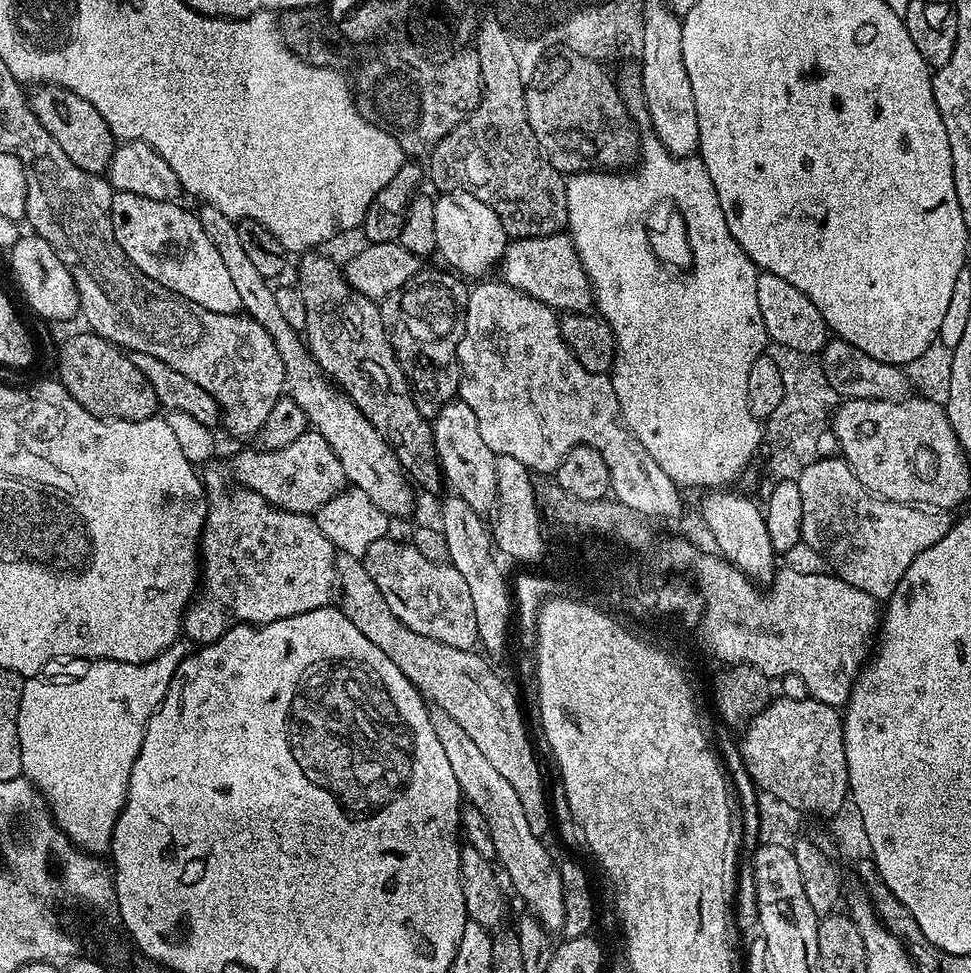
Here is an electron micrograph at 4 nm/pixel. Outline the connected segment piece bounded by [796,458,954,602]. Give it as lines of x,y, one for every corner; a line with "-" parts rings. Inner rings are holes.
819,458
798,472
796,485
802,494
800,539
803,547
821,552
832,563
835,575
887,602
910,570
910,562
922,550
930,550
934,542
946,538
954,523
953,513
882,500
858,482
843,458
835,459

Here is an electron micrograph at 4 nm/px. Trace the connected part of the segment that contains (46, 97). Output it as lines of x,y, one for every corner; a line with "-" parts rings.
42,84
33,87
30,92
30,103
38,122
46,126
46,134
58,142
62,154
78,166
78,170
86,170
97,174
107,173
108,163
117,146
117,139
112,135
110,126
98,114
86,98
74,94
70,89
63,88
57,84

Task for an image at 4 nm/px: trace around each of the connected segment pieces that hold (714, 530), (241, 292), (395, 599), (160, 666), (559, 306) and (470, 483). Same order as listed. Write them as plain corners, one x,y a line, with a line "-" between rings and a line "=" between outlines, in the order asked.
705,491
704,501
700,504
700,516
704,519
713,542
716,543
715,551
725,560
729,560
735,568
745,572
753,581
771,581
774,569
777,567
778,554
770,542
770,534
766,530
761,505
755,499
747,500
736,492
720,491
=
201,203
199,207
198,215
202,230
206,230
206,238
214,242
214,250
222,254
222,262
230,274
230,283
234,285
238,298
242,298
243,311
258,321
262,330
266,330
266,334
270,334
278,350
278,358
282,358
287,391
292,400
298,402
298,406
302,406
309,425
315,432
322,434
322,438
330,442
330,450
338,454
338,462
342,462
345,481
351,487
362,490
362,494
366,494
366,498
370,498
370,502
374,502
374,506
378,506
378,510
382,510
389,518
410,515
414,488
386,438
382,438
382,434
374,430
374,426
362,414
362,410
354,406
351,398
321,375
320,367
309,352
301,333
295,332
287,325
286,318
282,318
272,293
273,285
264,279
242,250
236,228
237,221
227,216
222,208
215,208
206,203
=
392,539
373,542
362,557
370,578
374,578
378,590
382,590
382,598
386,598
386,606
390,606
414,634
426,634
426,638
446,642
446,646
475,649
479,638
477,619
470,589
462,574
449,562
430,561
411,543
=
178,639
162,650
162,654
141,664
96,660
96,668
92,668
80,684
68,684
68,688
48,688
48,684
32,684
28,679
24,680
18,706
18,742
22,750
20,770
44,797
47,811
56,825
81,852
104,854
111,849
114,826
126,802
130,770
134,758
138,758
138,750
142,750
146,726
162,698
166,698
174,670
178,670
189,652
189,645
=
555,232
538,238
513,239
498,265
499,279
514,290
525,292
557,313
588,312
593,307
592,283
578,258
572,237
=
459,398
450,401
440,407
431,421
432,437
436,443
436,457
440,462
440,470
443,479
446,481
453,493
461,496
467,505
472,506
476,512
488,514
496,507
496,487
498,486
498,474
496,473
496,453
486,446
482,433
478,431
478,418
474,418
474,410
466,406

